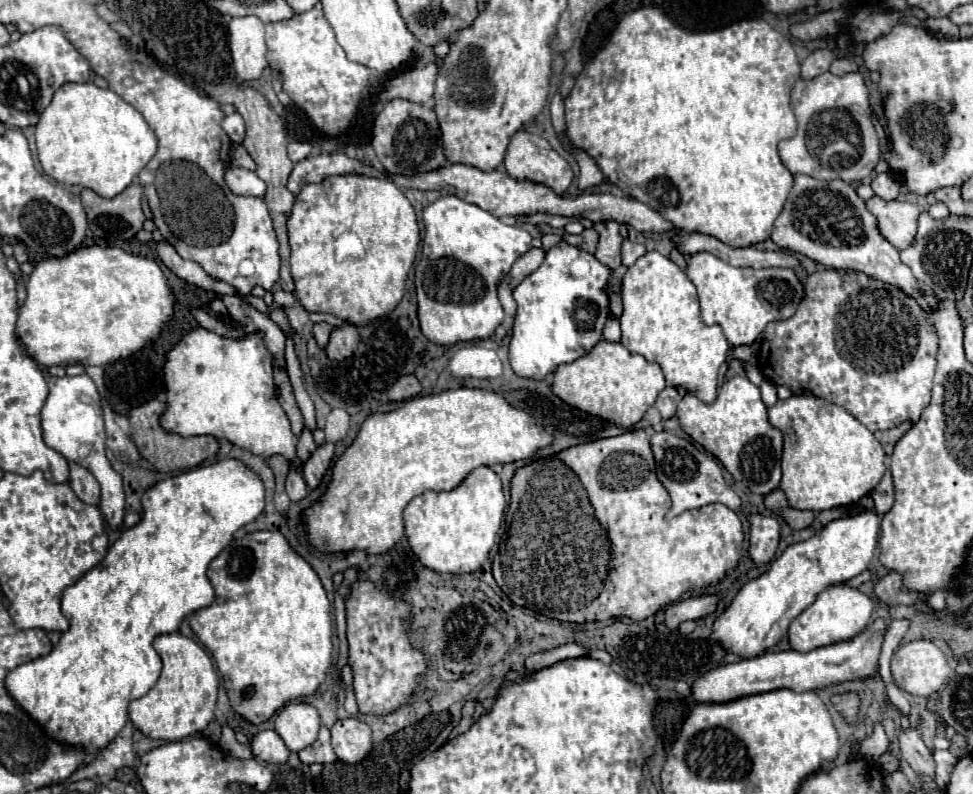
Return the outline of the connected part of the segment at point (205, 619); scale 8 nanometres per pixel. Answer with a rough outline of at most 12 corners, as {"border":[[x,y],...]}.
{"border":[[279,531],[233,539],[191,629],[259,725],[333,665],[327,593]]}

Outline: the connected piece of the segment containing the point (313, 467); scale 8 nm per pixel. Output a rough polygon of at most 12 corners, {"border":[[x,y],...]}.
{"border":[[325,441],[303,461],[303,477],[315,489],[331,463],[335,445]]}

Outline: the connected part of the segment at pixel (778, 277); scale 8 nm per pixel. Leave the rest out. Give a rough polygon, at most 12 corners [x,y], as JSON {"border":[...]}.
{"border":[[705,251],[685,273],[701,319],[733,347],[789,319],[793,269],[733,267]]}

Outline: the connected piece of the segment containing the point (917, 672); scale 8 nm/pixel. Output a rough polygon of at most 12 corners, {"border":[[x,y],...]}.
{"border":[[933,641],[899,647],[891,675],[907,693],[929,697],[951,667]]}

